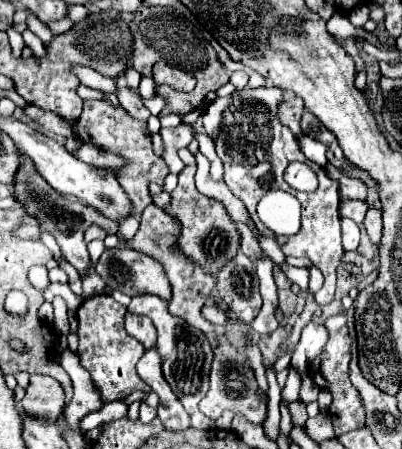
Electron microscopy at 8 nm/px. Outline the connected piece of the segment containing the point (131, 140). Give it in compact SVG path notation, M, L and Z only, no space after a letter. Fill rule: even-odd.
M86 100L74 134L82 142L96 144L96 146L100 146L104 150L116 152L116 154L120 154L120 156L130 160L130 164L124 170L120 170L116 176L120 178L120 184L124 186L124 190L132 198L134 216L140 216L142 210L152 202L150 194L148 194L148 184L154 182L162 187L165 177L169 174L168 166L163 158L154 154L152 136L147 130L147 123L134 122L134 118L130 118L120 106L112 106L110 102Z

